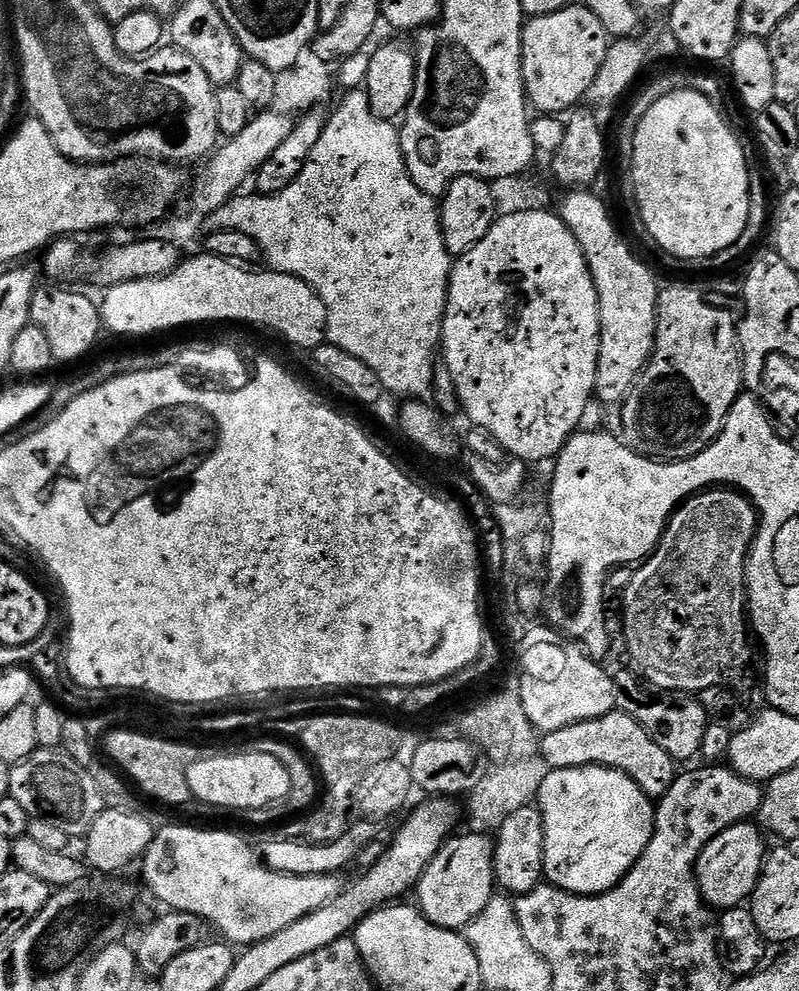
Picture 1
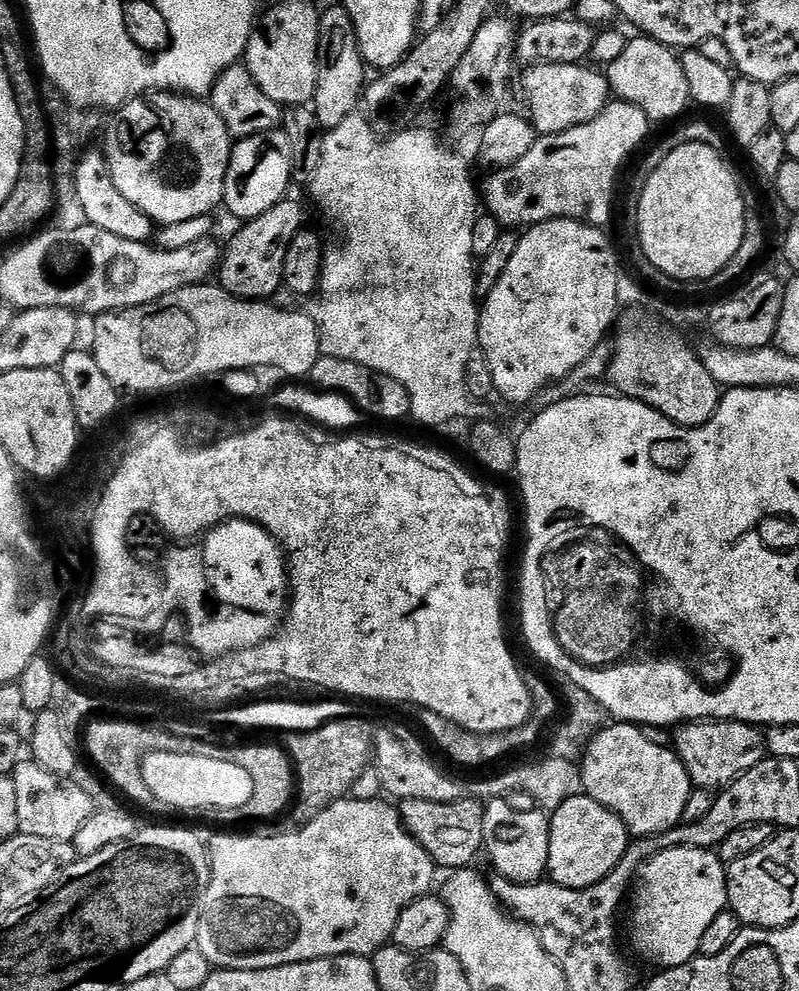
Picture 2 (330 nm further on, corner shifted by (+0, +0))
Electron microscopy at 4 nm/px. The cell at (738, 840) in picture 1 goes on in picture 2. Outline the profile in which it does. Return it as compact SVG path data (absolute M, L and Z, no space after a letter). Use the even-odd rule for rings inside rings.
M661 848L640 865L630 904L631 900L632 944L637 954L661 969L677 968L698 955L702 933L728 908L728 870L710 848Z

